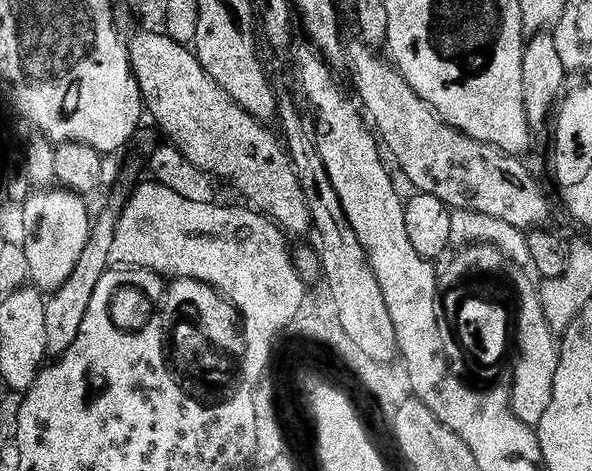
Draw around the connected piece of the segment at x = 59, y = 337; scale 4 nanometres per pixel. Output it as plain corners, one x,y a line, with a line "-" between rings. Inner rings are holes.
117,204
117,206
106,207
100,216
98,214
95,217
90,242
87,243
86,250
82,252
82,257
78,260
74,273
45,303
47,357
49,359
57,360
63,357
78,338
87,307
90,306
90,301
94,296
95,287
111,269
114,236
117,234
117,224
122,212
123,207

